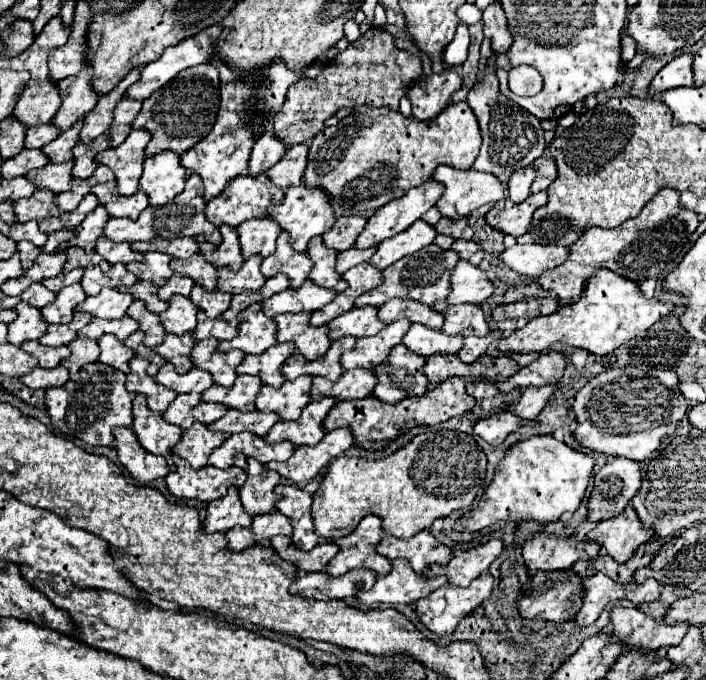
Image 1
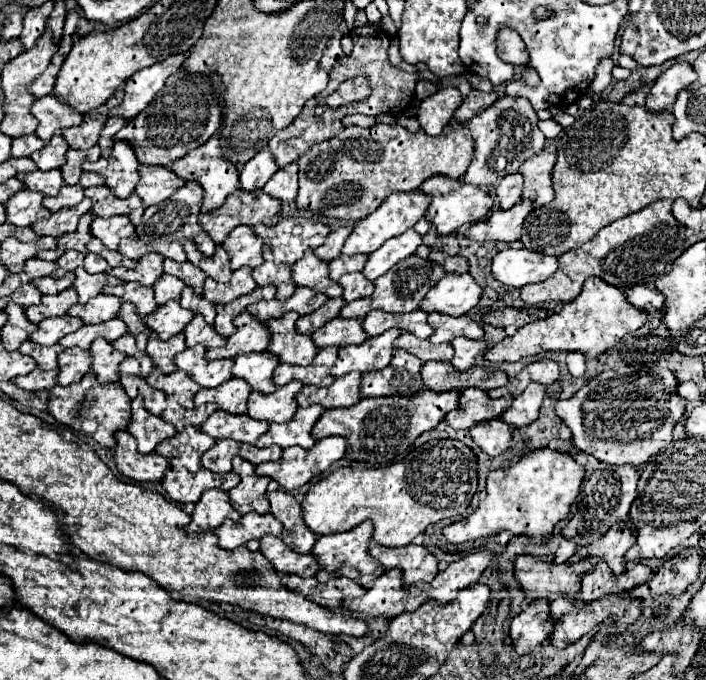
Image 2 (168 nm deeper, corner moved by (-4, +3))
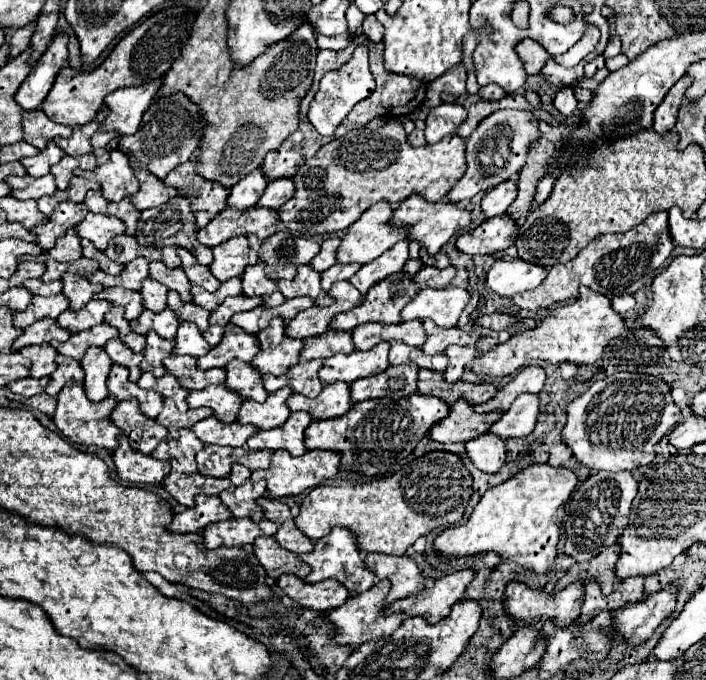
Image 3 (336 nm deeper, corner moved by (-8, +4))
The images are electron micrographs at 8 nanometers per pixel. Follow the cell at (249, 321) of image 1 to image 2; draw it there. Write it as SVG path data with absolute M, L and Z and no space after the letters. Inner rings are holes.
M248 312L234 318L236 332L228 338L226 346L214 348L206 352L206 360L218 360L218 358L234 358L238 354L248 352L264 352L270 344L270 334L266 334L266 324L258 322Z

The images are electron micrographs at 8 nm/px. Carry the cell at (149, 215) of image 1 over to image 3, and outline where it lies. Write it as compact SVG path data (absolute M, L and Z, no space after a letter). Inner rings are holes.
M88 213L80 225L76 225L76 231L82 239L92 241L98 249L106 249L110 239L116 235L122 235L126 231L126 225L118 221L116 217L106 217L106 215L96 215Z

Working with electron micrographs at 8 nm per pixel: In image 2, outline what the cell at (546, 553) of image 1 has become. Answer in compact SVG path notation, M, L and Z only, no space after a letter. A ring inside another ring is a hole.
M518 556L514 562L514 574L520 588L532 598L550 598L550 596L566 596L570 600L578 600L582 574L590 572L594 566L590 560L582 560L576 564L544 564L534 556Z

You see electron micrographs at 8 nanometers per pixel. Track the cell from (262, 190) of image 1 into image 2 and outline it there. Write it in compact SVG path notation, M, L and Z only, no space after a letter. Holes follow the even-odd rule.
M236 190L230 198L226 198L222 208L200 214L198 224L214 240L214 244L222 244L226 234L240 224L270 224L278 216L280 206L282 202L270 198L262 190L254 190L254 194L242 194L242 190Z

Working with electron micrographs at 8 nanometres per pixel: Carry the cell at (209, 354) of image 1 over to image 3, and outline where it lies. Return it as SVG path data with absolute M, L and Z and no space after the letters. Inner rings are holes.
M170 355L166 361L162 361L168 373L178 377L180 385L186 389L204 389L208 385L224 385L226 381L226 371L224 369L210 369L202 371L196 365L196 357L186 357L186 355Z

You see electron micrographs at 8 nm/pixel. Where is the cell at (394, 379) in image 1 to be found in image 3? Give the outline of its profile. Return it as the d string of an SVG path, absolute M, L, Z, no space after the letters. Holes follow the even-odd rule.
M410 361L406 365L390 365L378 377L364 377L362 381L354 381L354 385L350 385L350 397L354 403L378 397L410 397L416 393L416 381L418 365Z

